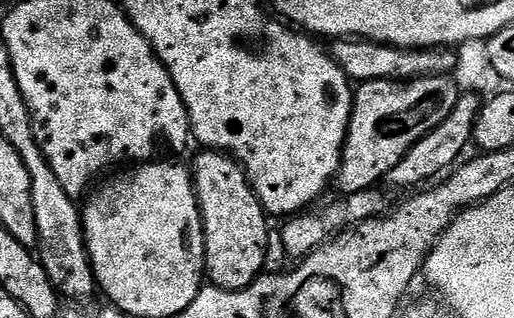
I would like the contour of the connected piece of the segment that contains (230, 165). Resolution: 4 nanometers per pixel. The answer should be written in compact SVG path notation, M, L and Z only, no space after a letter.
M213 150L199 151L199 156L192 163L194 178L194 192L198 195L198 205L202 211L202 229L206 239L206 270L205 279L213 287L222 288L226 292L238 292L253 284L263 275L266 264L266 251L270 248L270 228L266 225L268 213L259 202L250 179L246 176L246 169L225 152Z

